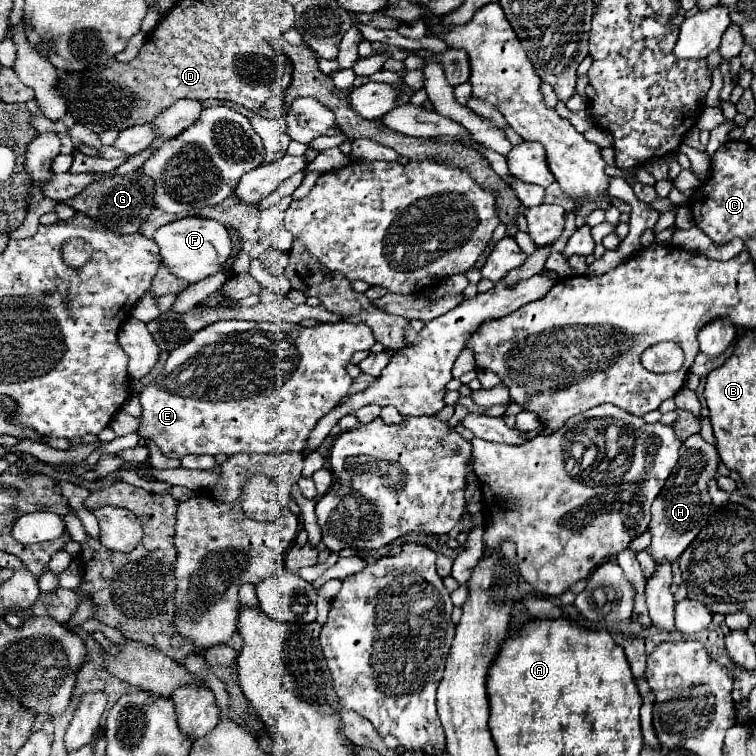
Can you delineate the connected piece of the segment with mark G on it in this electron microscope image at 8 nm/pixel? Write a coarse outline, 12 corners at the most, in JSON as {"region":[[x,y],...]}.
{"region":[[144,172],[100,174],[64,200],[120,236],[154,206]]}

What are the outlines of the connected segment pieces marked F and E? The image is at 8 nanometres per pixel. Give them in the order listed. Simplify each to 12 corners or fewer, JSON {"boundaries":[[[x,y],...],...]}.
{"boundaries":[[[188,216],[154,240],[170,272],[190,284],[222,270],[226,226]],[[220,320],[140,392],[164,456],[306,448],[366,324]]]}

